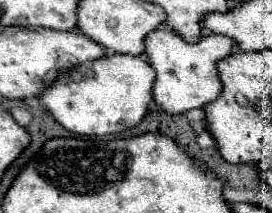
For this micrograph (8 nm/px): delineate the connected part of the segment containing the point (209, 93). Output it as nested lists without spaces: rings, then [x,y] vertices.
[[[157,29],[145,37],[147,63],[155,69],[153,101],[169,115],[185,113],[189,109],[201,109],[221,93],[221,81],[217,77],[215,63],[227,57],[235,49],[233,39],[221,35],[205,35],[201,43],[187,43],[171,29]]]

